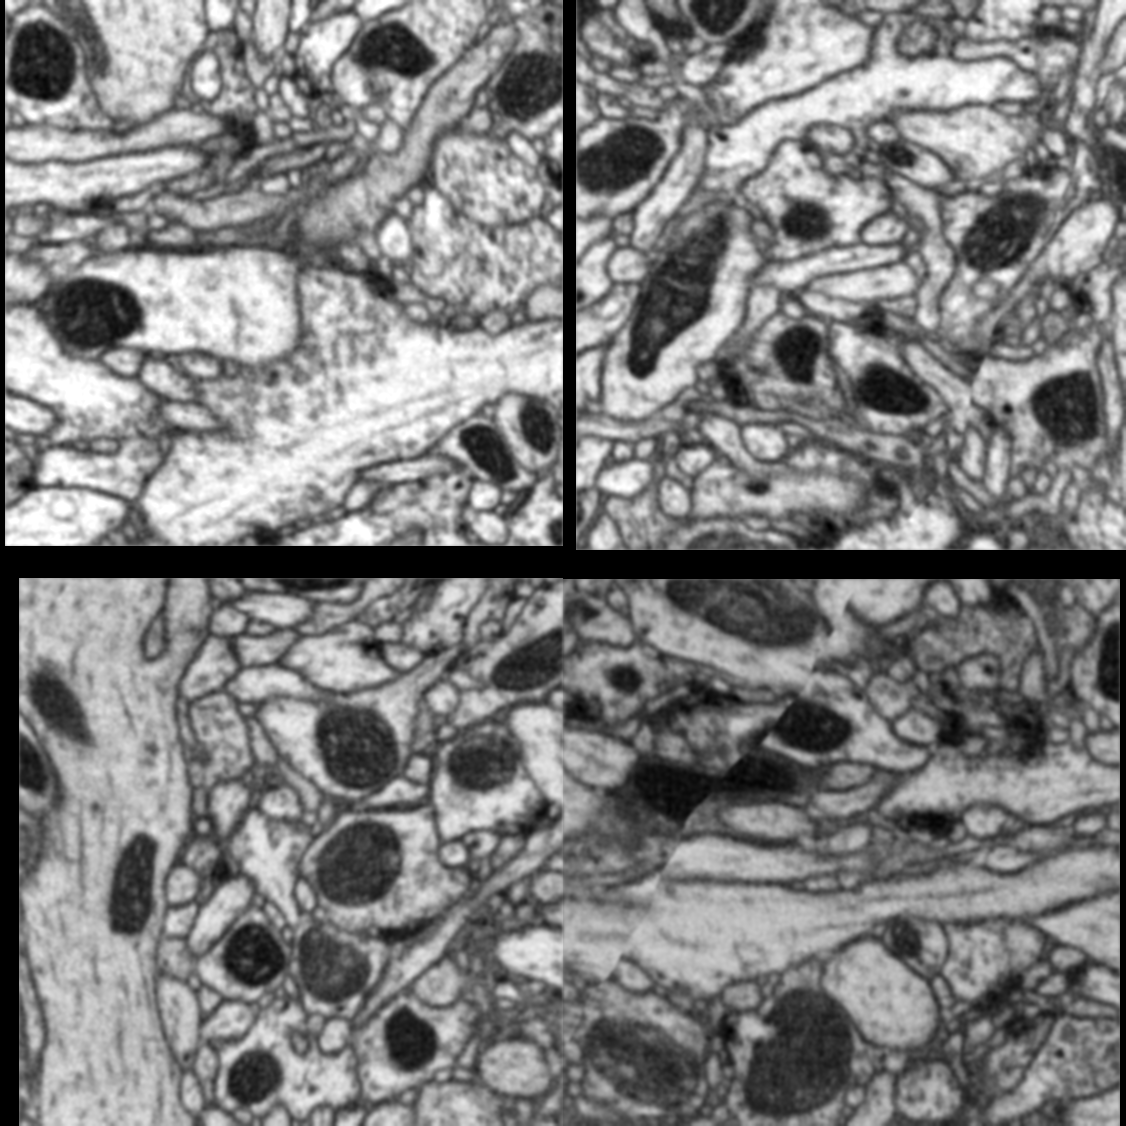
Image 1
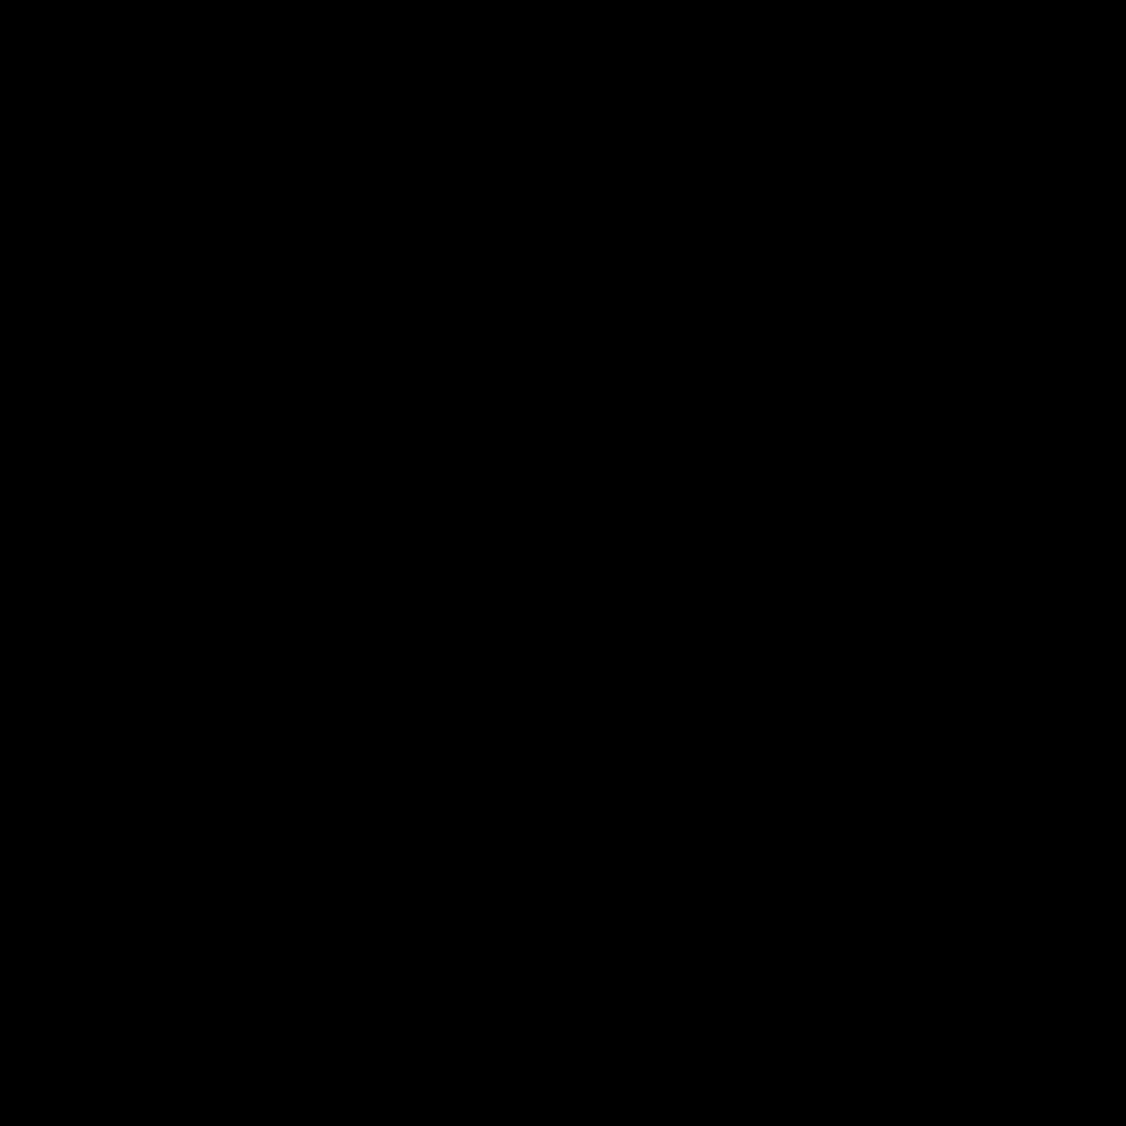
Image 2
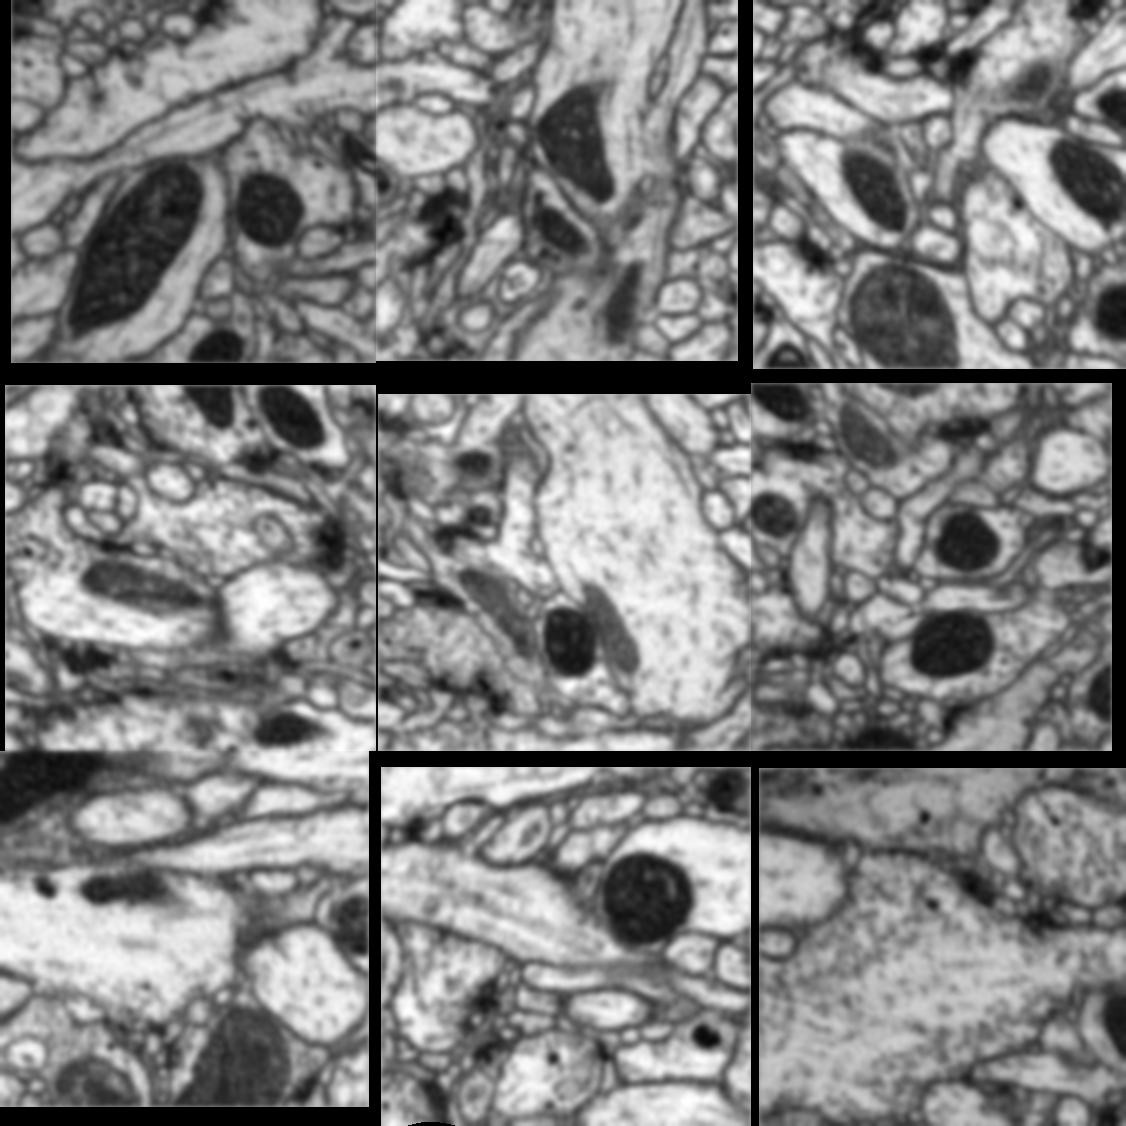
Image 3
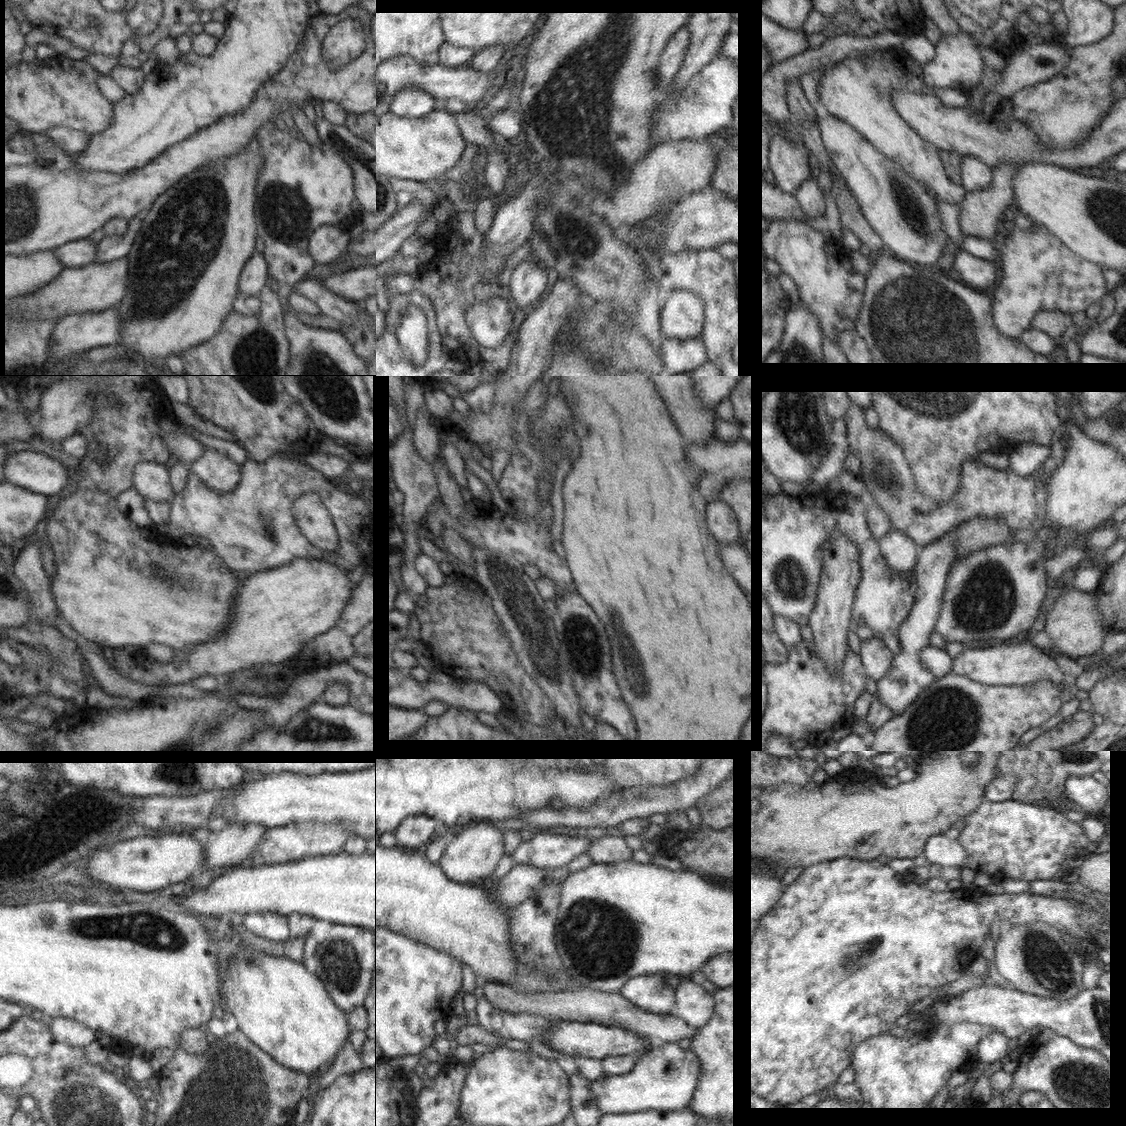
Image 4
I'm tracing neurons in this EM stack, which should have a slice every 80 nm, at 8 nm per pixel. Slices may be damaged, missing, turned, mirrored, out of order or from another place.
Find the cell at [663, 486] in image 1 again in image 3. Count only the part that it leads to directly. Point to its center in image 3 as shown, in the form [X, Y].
[77, 518]

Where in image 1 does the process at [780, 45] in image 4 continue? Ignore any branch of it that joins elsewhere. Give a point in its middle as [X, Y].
[254, 651]

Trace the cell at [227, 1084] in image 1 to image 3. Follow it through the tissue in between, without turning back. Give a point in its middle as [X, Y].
[773, 500]

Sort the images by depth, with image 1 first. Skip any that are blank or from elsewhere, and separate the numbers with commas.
1, 3, 4

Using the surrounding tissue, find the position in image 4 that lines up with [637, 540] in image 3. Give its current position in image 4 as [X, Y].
[649, 551]

